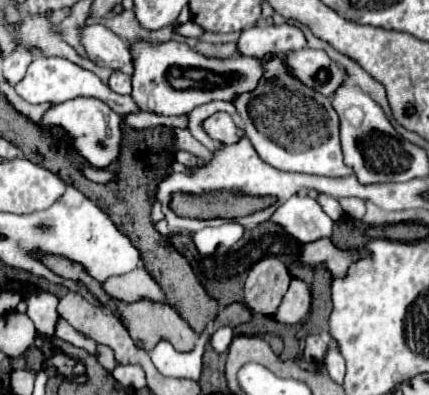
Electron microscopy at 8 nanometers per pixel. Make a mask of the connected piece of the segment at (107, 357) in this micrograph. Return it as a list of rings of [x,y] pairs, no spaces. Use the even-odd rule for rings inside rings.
[[[99,345],[99,355],[97,355],[97,361],[107,369],[107,371],[113,371],[113,367],[117,365],[115,363],[115,357],[113,357],[113,351],[105,345]]]

